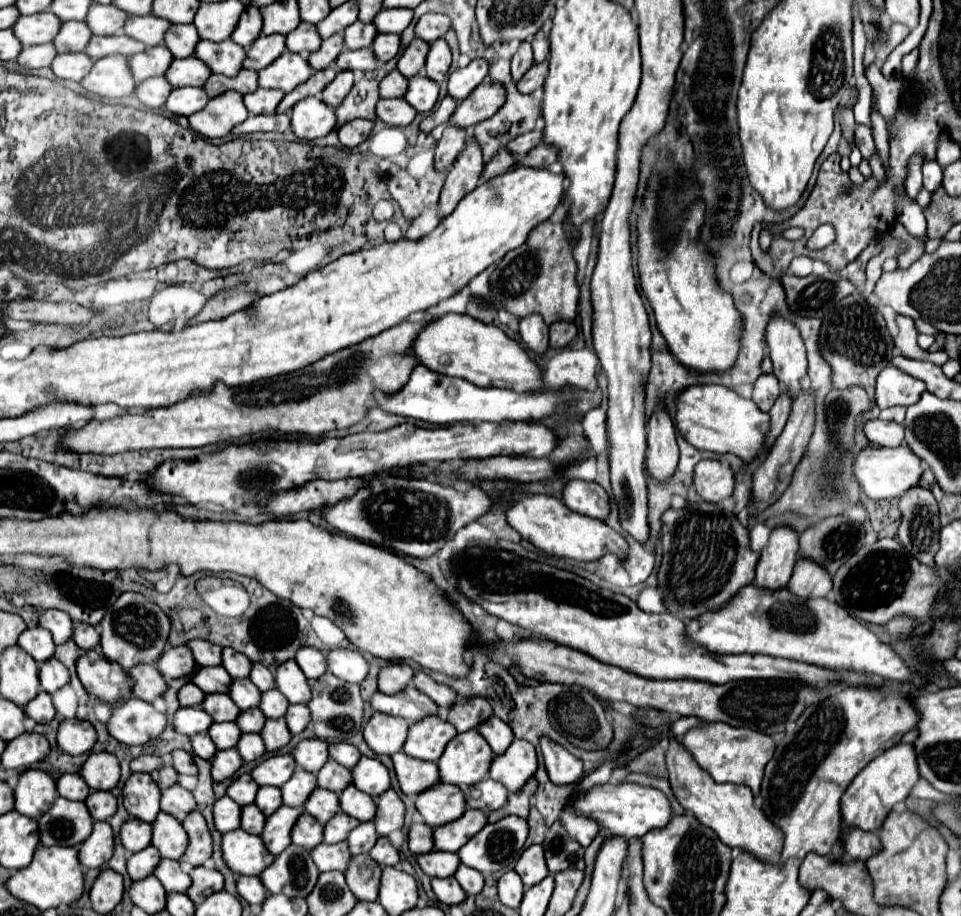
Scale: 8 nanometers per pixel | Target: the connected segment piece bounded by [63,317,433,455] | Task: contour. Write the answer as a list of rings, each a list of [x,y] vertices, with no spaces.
[[[425,317],[419,323],[409,323],[403,321],[389,331],[383,331],[375,337],[369,337],[353,347],[345,347],[337,353],[329,353],[317,363],[293,371],[289,375],[277,375],[277,377],[267,377],[259,379],[249,385],[241,387],[221,387],[217,383],[217,391],[213,395],[197,395],[197,399],[185,399],[185,403],[175,403],[173,407],[165,409],[151,409],[147,415],[117,415],[107,421],[89,421],[85,427],[69,431],[65,435],[65,445],[71,451],[77,453],[101,453],[101,455],[115,455],[131,449],[149,449],[149,447],[205,447],[205,445],[219,445],[219,443],[229,443],[237,441],[247,435],[255,435],[259,431],[277,431],[281,435],[289,433],[305,433],[319,437],[327,431],[333,429],[347,429],[361,419],[367,417],[367,403],[373,401],[375,391],[383,391],[385,395],[395,395],[407,381],[413,371],[413,367],[419,365],[419,359],[415,359],[411,345],[421,333],[425,325],[429,325],[433,317]]]

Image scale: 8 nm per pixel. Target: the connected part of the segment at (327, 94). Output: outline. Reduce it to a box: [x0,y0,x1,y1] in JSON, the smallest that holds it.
[321,71,353,109]

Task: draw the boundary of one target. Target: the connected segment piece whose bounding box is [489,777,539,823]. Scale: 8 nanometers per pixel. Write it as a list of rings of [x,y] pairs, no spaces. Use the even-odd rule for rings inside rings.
[[[529,779],[529,783],[517,791],[517,793],[511,793],[509,795],[509,803],[497,811],[491,811],[489,813],[489,823],[497,823],[499,819],[507,817],[507,815],[517,815],[517,817],[527,817],[529,815],[529,799],[531,795],[535,795],[537,791],[537,779]]]

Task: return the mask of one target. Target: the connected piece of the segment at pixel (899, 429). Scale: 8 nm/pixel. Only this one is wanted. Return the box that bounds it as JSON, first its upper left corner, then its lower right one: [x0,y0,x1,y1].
[863,419,903,447]

